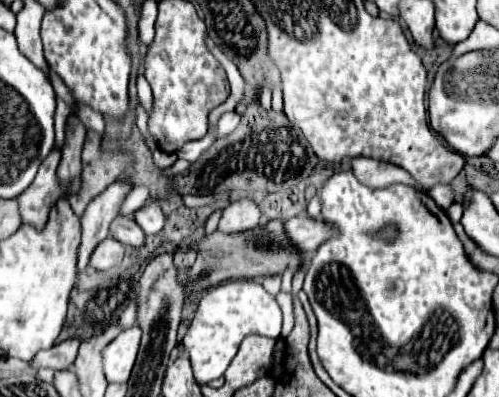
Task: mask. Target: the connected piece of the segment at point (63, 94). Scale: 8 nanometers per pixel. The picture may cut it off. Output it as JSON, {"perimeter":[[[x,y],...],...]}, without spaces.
{"perimeter":[[[51,72],[51,84],[55,88],[55,94],[57,94],[57,112],[55,112],[55,146],[57,150],[63,148],[63,138],[65,138],[65,122],[67,122],[67,116],[73,112],[75,108],[75,102],[71,98],[71,92],[69,88],[57,78],[57,74]]]}

